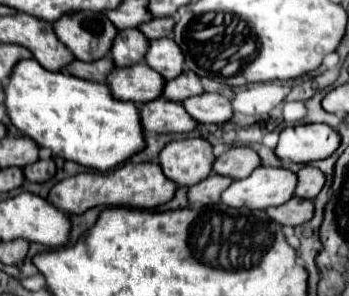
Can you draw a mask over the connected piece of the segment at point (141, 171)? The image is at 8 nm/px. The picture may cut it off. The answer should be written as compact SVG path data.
M124 163L108 173L78 173L74 177L68 177L52 187L48 201L56 205L58 209L66 213L84 213L92 207L104 205L104 207L138 207L138 209L154 209L158 205L168 203L176 193L176 183L166 179L162 175L162 169L158 163Z

